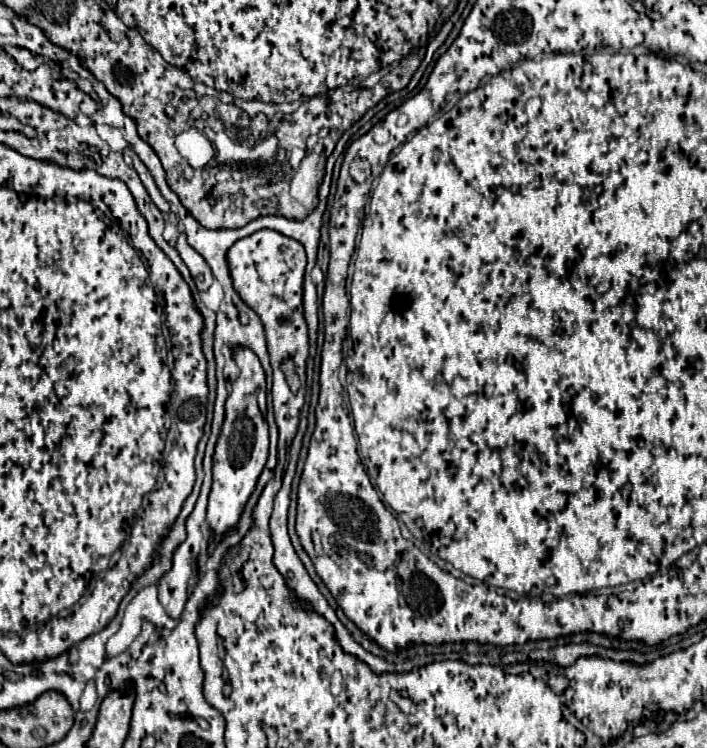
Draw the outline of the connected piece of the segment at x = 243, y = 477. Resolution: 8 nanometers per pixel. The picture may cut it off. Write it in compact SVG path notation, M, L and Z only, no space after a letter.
M236 347L232 359L240 369L240 377L232 381L232 391L224 405L224 421L212 459L212 489L208 497L206 521L216 539L232 529L242 513L244 503L254 491L256 479L268 457L268 425L266 425L266 377L258 357L246 347Z

